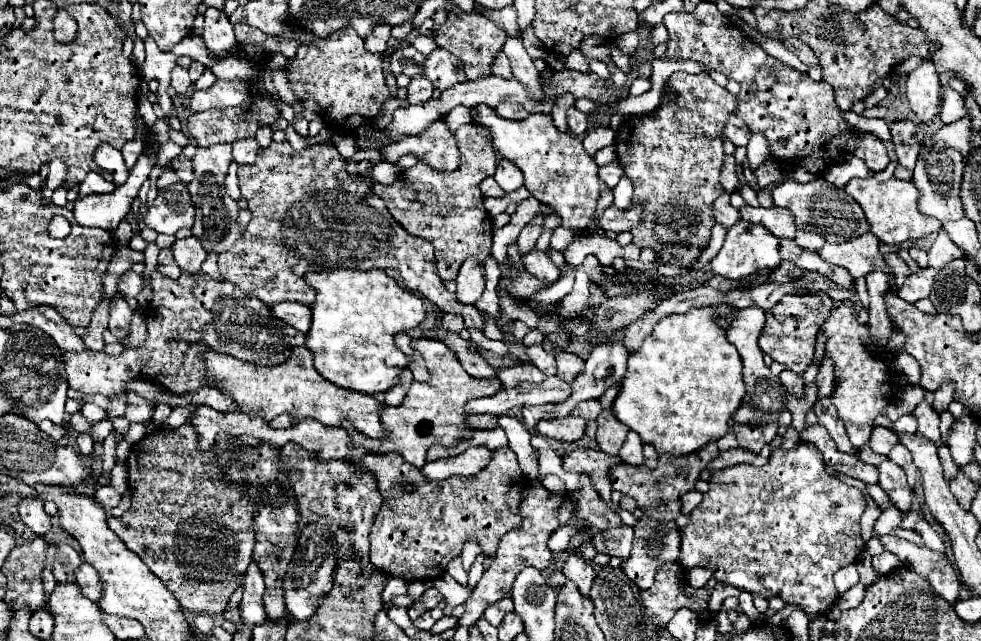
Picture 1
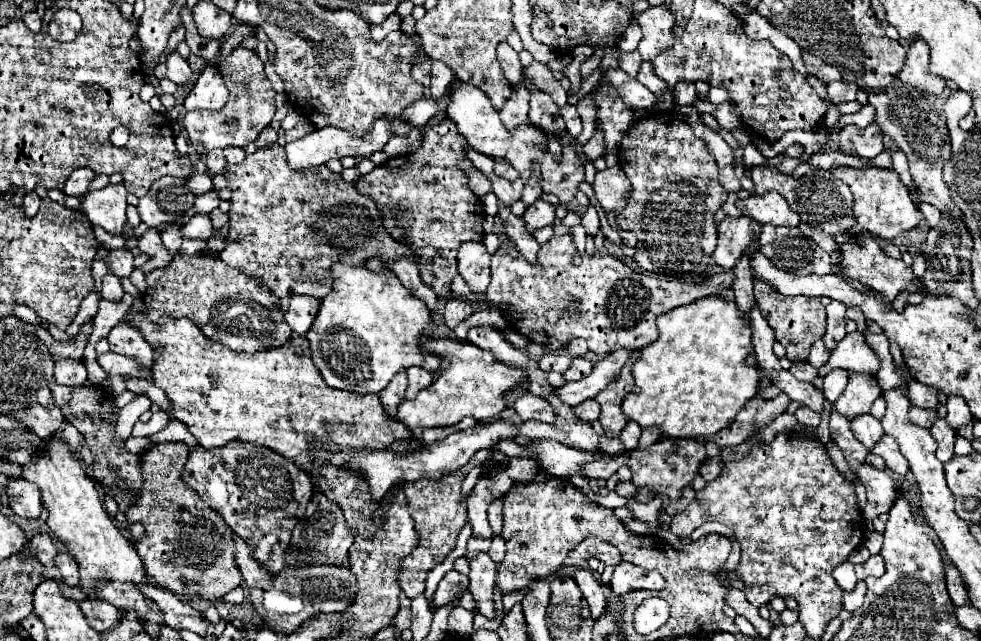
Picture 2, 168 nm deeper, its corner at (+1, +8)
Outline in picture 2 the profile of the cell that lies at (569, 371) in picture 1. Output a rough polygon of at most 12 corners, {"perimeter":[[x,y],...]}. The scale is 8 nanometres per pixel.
{"perimeter":[[573,358],[567,380],[585,378],[593,364],[587,358]]}

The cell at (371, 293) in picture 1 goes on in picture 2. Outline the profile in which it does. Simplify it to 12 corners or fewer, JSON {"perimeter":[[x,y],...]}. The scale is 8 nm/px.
{"perimeter":[[331,266],[307,332],[327,386],[437,372],[429,306],[397,276]]}

